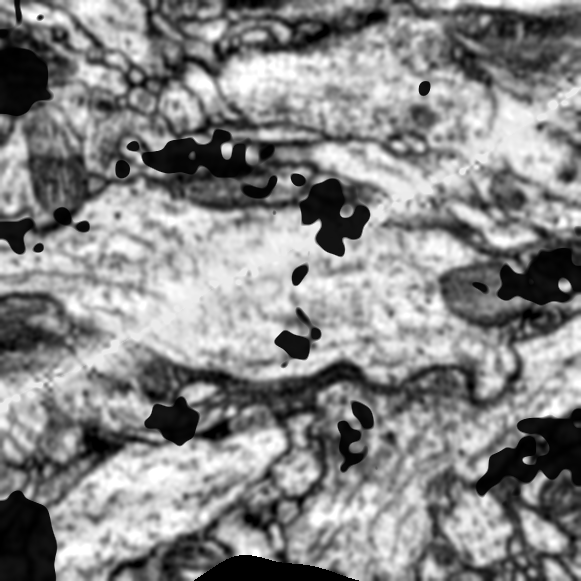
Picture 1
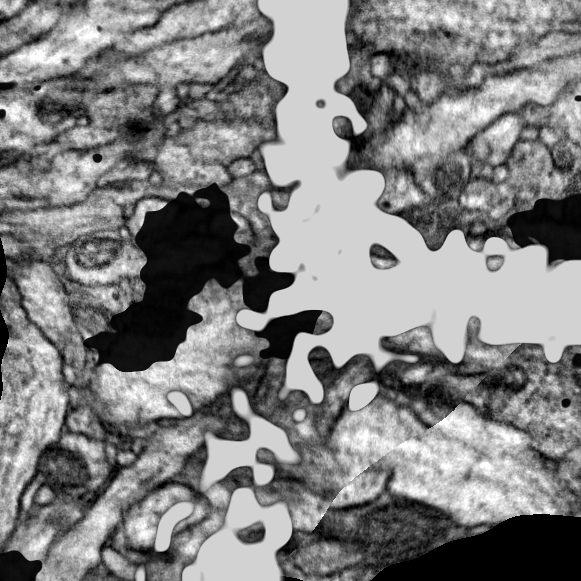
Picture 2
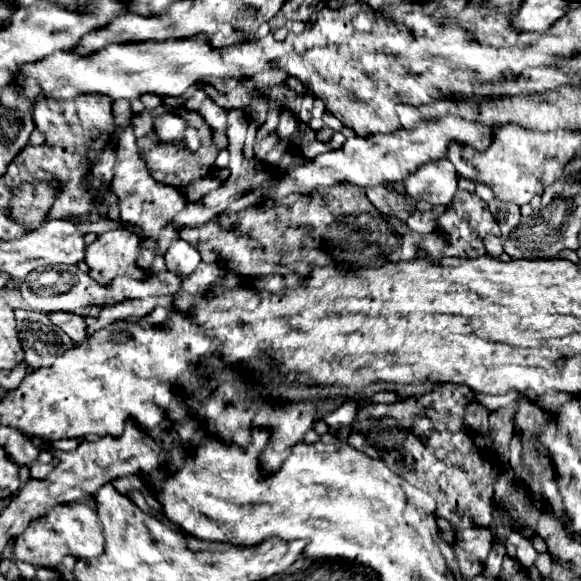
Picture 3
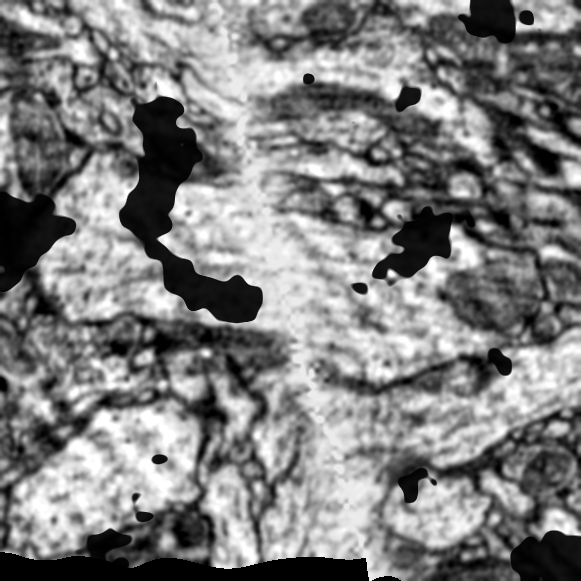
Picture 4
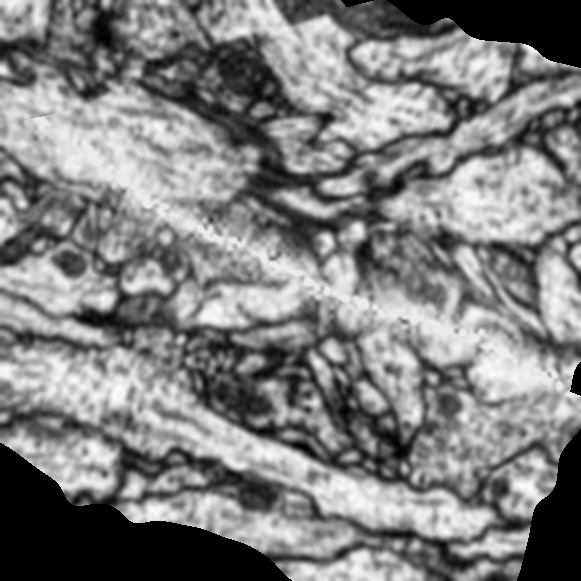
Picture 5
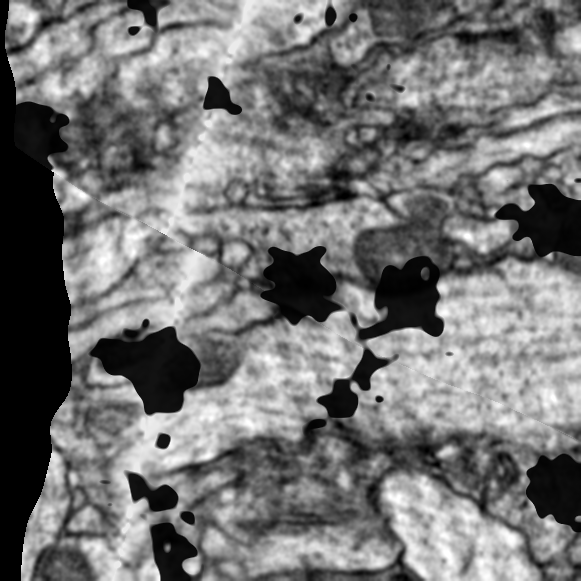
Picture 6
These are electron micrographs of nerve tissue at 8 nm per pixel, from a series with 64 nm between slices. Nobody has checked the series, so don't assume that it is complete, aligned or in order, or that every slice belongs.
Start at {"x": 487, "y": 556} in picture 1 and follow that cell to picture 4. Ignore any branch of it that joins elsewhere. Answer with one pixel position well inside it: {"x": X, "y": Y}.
{"x": 439, "y": 509}

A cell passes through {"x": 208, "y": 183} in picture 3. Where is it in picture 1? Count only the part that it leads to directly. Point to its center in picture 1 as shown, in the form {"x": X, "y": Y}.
{"x": 415, "y": 144}

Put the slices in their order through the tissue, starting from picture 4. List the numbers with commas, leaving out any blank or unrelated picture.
4, 1, 6, 2, 3, 5

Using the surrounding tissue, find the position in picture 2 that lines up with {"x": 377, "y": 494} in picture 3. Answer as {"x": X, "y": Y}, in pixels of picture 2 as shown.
{"x": 457, "y": 435}

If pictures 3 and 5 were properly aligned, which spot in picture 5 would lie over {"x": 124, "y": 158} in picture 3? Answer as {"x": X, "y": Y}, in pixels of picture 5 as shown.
{"x": 411, "y": 427}

